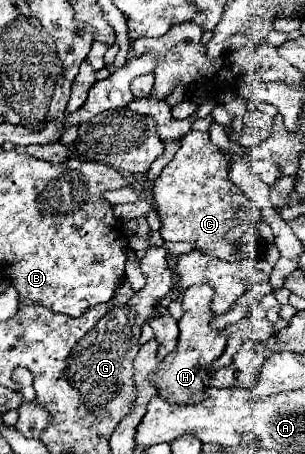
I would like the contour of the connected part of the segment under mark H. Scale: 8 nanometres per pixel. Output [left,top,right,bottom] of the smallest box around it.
[153,284,227,404]

